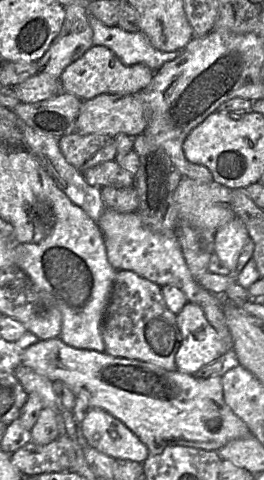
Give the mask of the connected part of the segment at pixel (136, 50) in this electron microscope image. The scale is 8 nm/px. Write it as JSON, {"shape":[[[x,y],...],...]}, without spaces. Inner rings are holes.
{"shape":[[[93,16],[89,17],[89,23],[93,30],[93,44],[110,49],[124,65],[145,64],[157,71],[182,52],[158,50],[142,32],[107,26]]]}

